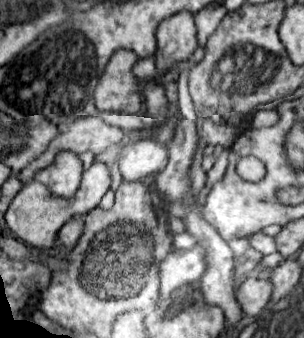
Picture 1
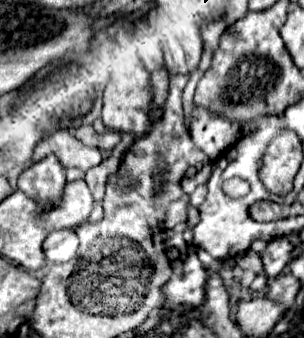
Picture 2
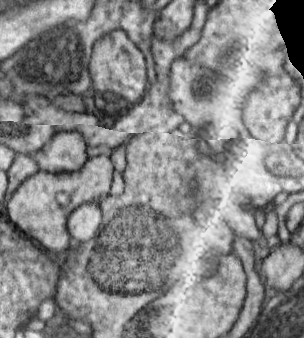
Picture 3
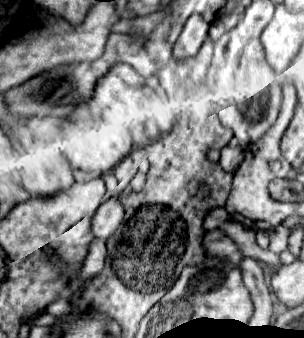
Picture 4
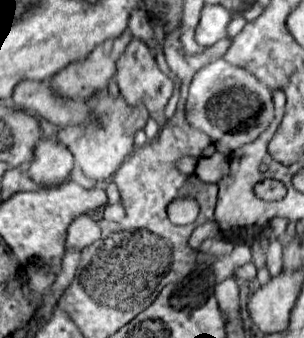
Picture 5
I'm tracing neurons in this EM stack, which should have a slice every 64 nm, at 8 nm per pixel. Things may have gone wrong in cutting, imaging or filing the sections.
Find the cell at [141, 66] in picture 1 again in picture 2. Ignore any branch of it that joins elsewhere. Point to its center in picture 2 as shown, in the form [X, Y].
[159, 80]

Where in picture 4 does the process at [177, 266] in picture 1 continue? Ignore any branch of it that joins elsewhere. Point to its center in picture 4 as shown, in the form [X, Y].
[219, 247]

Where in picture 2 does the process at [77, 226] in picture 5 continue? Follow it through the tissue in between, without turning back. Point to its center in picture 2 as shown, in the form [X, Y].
[60, 245]

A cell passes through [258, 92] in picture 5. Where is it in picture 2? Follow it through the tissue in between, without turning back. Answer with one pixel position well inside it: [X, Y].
[214, 135]

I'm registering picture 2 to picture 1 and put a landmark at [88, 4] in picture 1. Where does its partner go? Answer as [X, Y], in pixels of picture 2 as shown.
[95, 27]

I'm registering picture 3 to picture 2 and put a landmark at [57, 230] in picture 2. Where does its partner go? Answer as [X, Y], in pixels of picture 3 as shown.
[79, 207]

